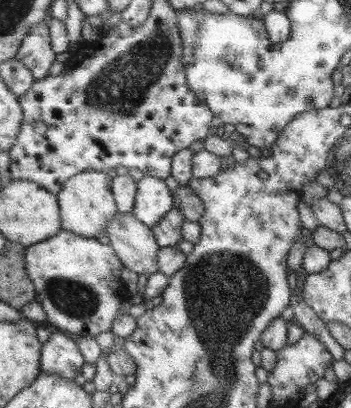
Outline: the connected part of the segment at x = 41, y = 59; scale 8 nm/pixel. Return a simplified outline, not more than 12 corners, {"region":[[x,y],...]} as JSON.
{"region":[[49,21],[32,30],[16,58],[36,80],[57,60]]}

